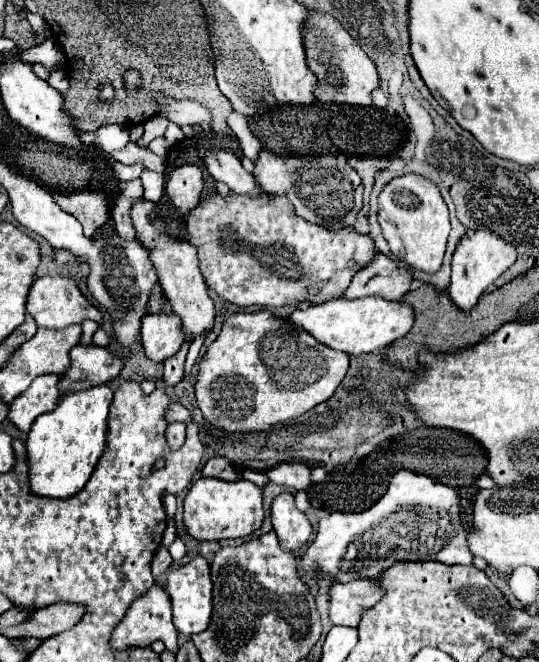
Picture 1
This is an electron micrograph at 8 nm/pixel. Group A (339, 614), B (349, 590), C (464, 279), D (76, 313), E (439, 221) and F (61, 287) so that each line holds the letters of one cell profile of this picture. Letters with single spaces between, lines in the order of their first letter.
A B
C
D F
E

